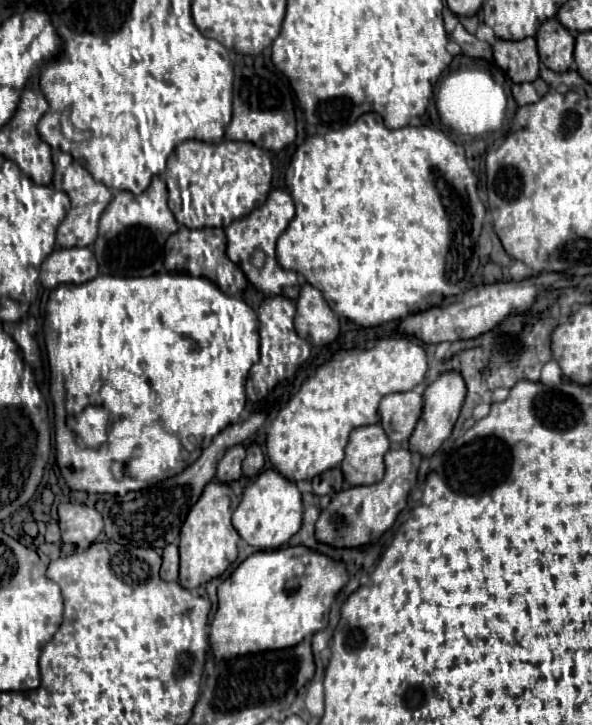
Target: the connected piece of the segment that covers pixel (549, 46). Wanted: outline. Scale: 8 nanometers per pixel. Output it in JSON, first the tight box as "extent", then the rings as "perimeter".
{"extent":[537,19,575,71],"perimeter":[[[547,19],[537,35],[539,57],[551,71],[567,71],[573,65],[575,37],[559,23],[559,19]]]}

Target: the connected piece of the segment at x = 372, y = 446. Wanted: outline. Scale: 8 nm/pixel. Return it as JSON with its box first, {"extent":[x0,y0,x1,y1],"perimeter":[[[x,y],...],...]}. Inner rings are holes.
{"extent":[341,425,389,485],"perimeter":[[[381,425],[353,429],[341,463],[343,475],[351,485],[371,485],[383,479],[383,455],[389,451],[389,439]]]}

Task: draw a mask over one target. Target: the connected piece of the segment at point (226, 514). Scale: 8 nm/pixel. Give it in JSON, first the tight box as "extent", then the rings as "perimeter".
{"extent":[179,483,239,589],"perimeter":[[[209,483],[201,499],[191,507],[179,537],[181,553],[181,571],[179,583],[185,589],[197,589],[199,585],[219,577],[235,559],[237,559],[237,541],[239,533],[231,525],[231,515],[237,509],[239,499],[233,489],[225,483]]]}

